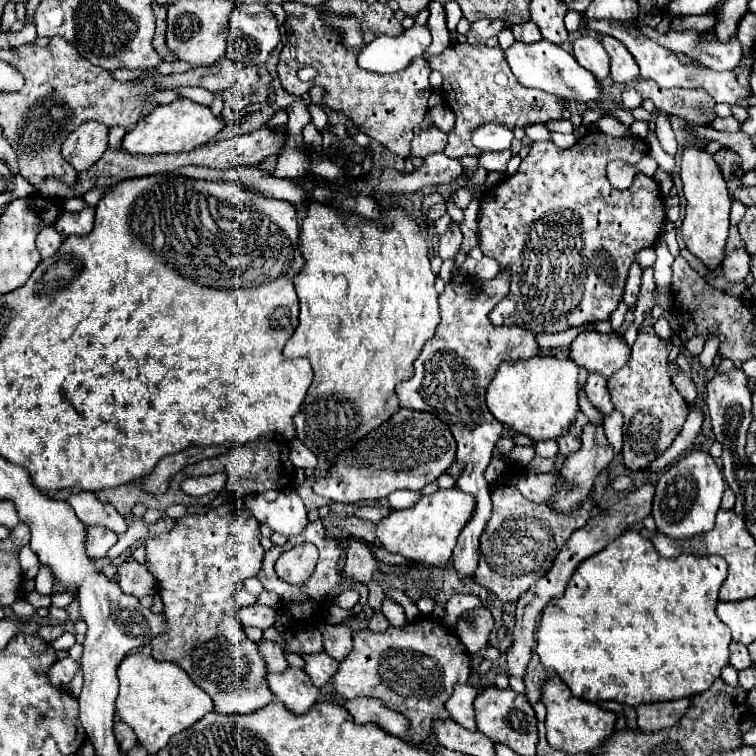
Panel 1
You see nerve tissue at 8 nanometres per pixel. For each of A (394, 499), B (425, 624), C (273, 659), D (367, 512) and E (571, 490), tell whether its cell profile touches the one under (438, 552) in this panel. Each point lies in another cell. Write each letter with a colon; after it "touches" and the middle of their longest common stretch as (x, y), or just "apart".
A: touches (407, 507)
B: apart
C: apart
D: touches (370, 520)
E: apart

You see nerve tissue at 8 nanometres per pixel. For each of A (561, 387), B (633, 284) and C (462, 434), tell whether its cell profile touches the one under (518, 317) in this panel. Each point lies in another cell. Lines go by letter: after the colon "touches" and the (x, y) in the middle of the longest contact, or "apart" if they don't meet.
A: apart
B: touches (626, 280)
C: touches (498, 302)

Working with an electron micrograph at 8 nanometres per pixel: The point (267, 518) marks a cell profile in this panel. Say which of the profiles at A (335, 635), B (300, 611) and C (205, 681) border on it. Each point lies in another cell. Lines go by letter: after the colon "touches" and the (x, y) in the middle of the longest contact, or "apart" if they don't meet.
A: apart
B: touches (301, 531)
C: touches (252, 513)

